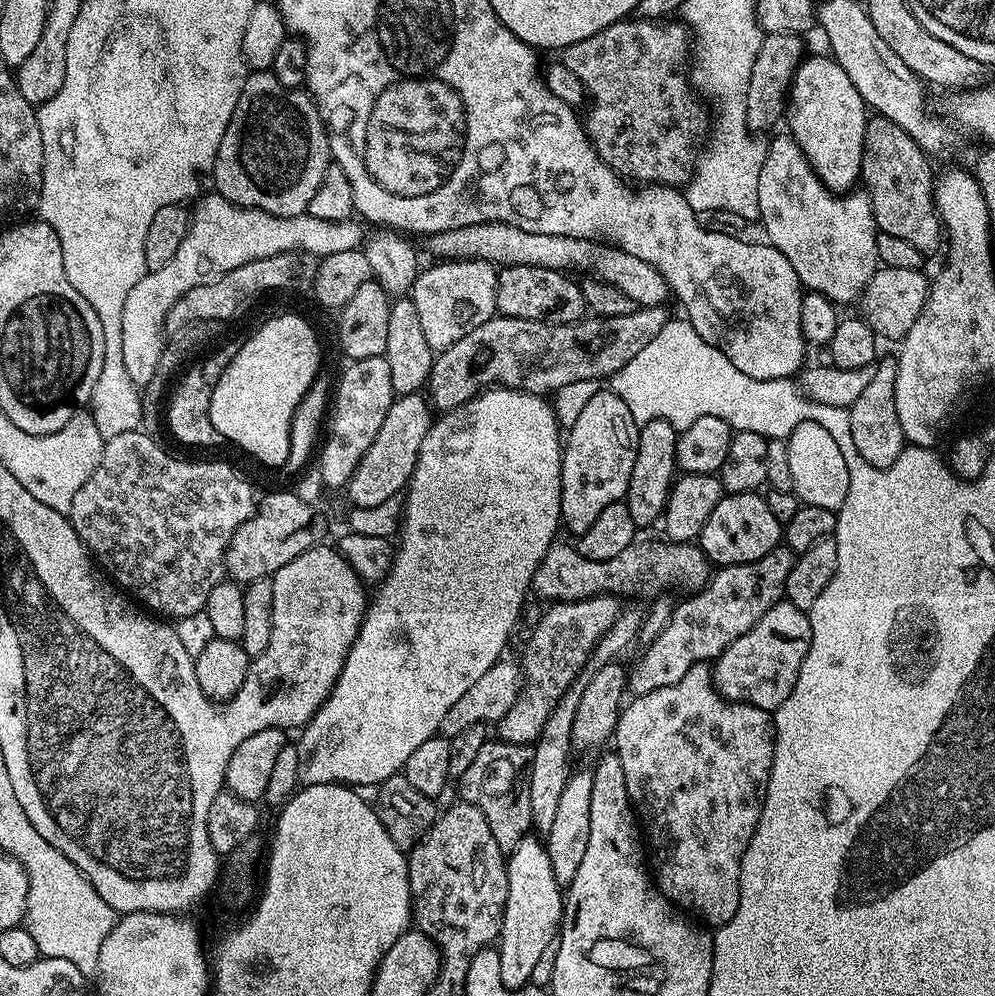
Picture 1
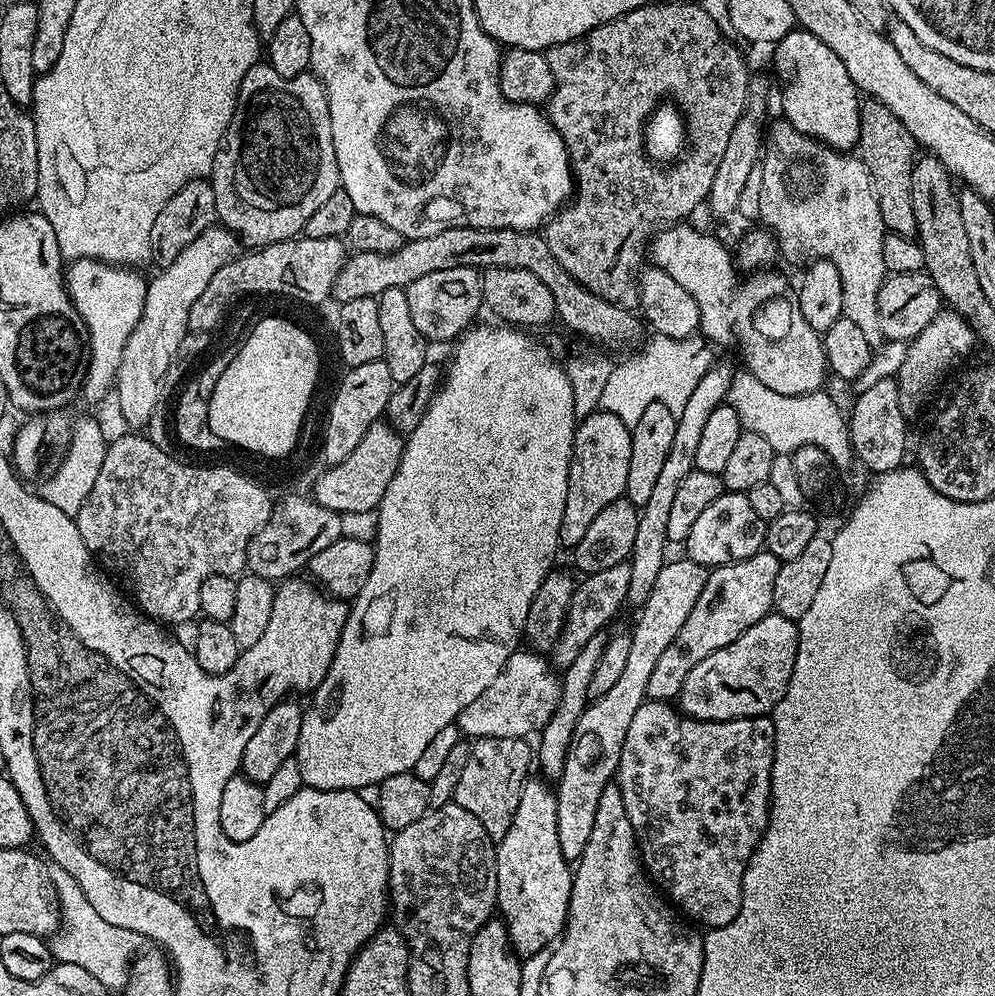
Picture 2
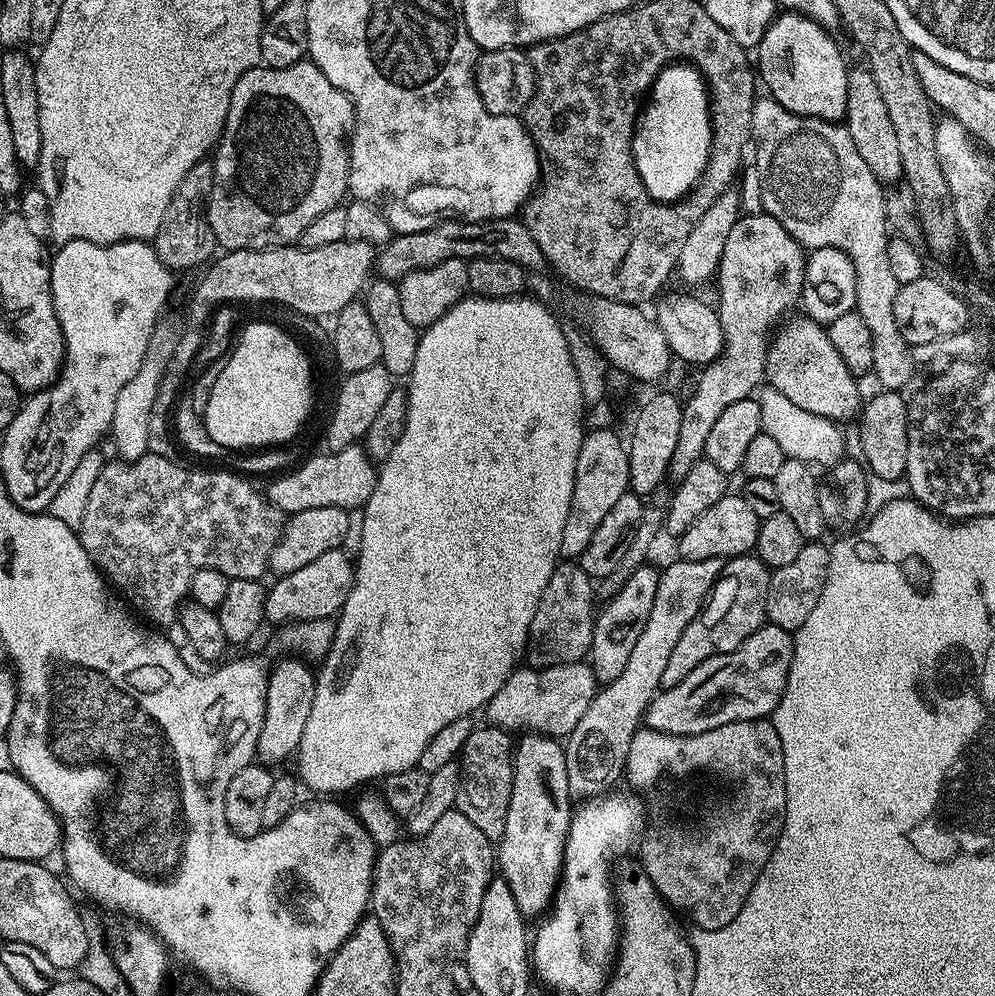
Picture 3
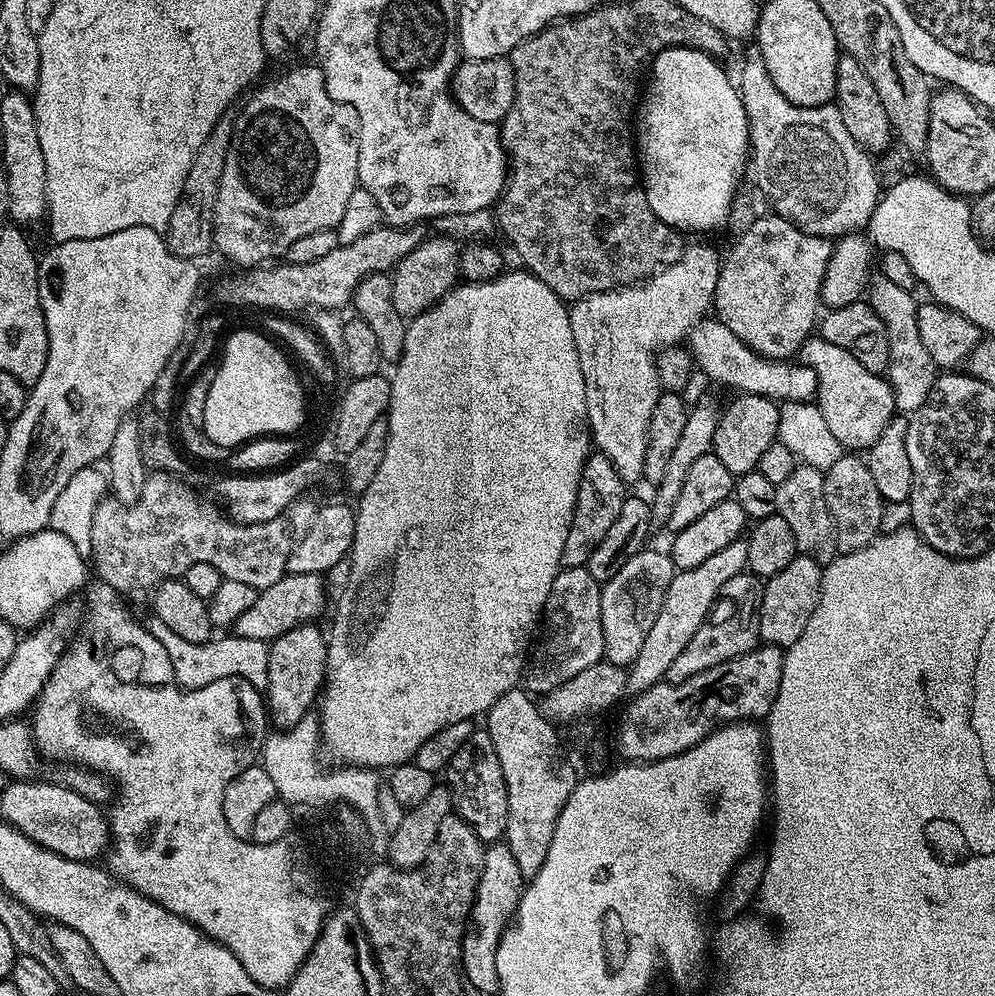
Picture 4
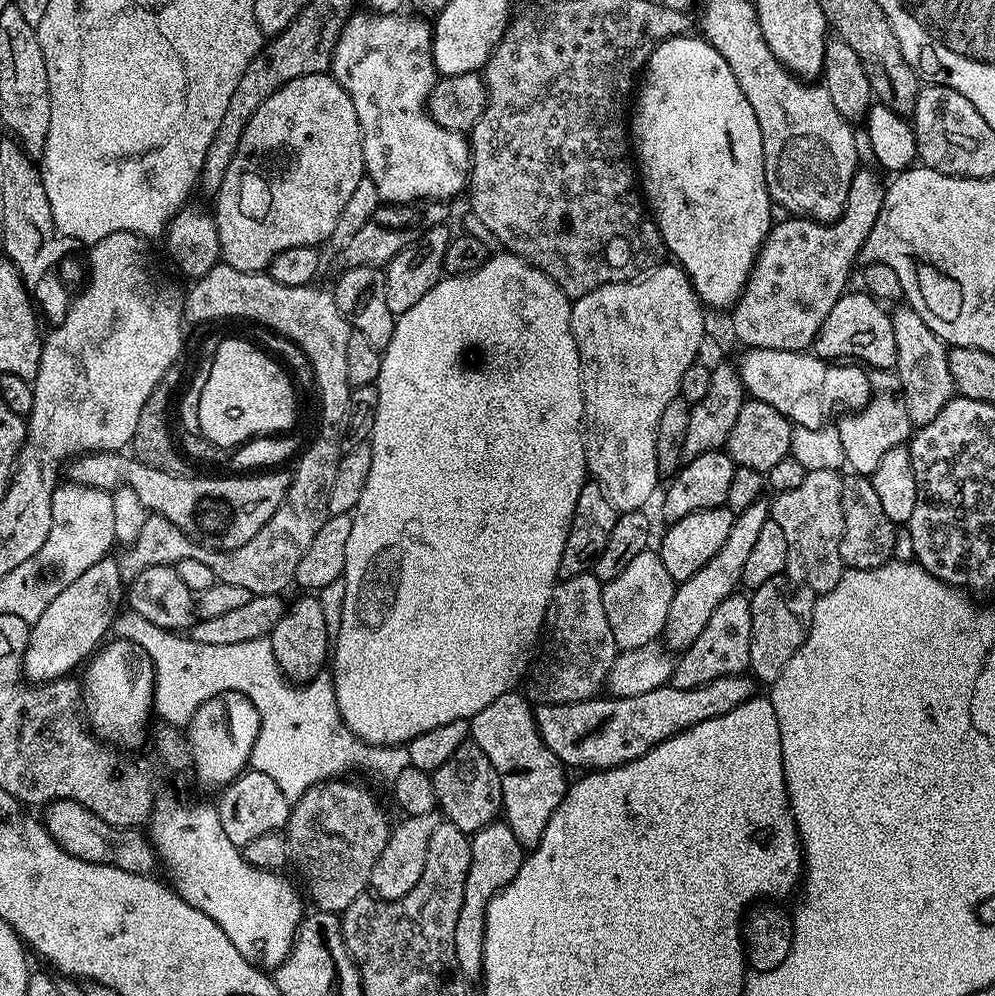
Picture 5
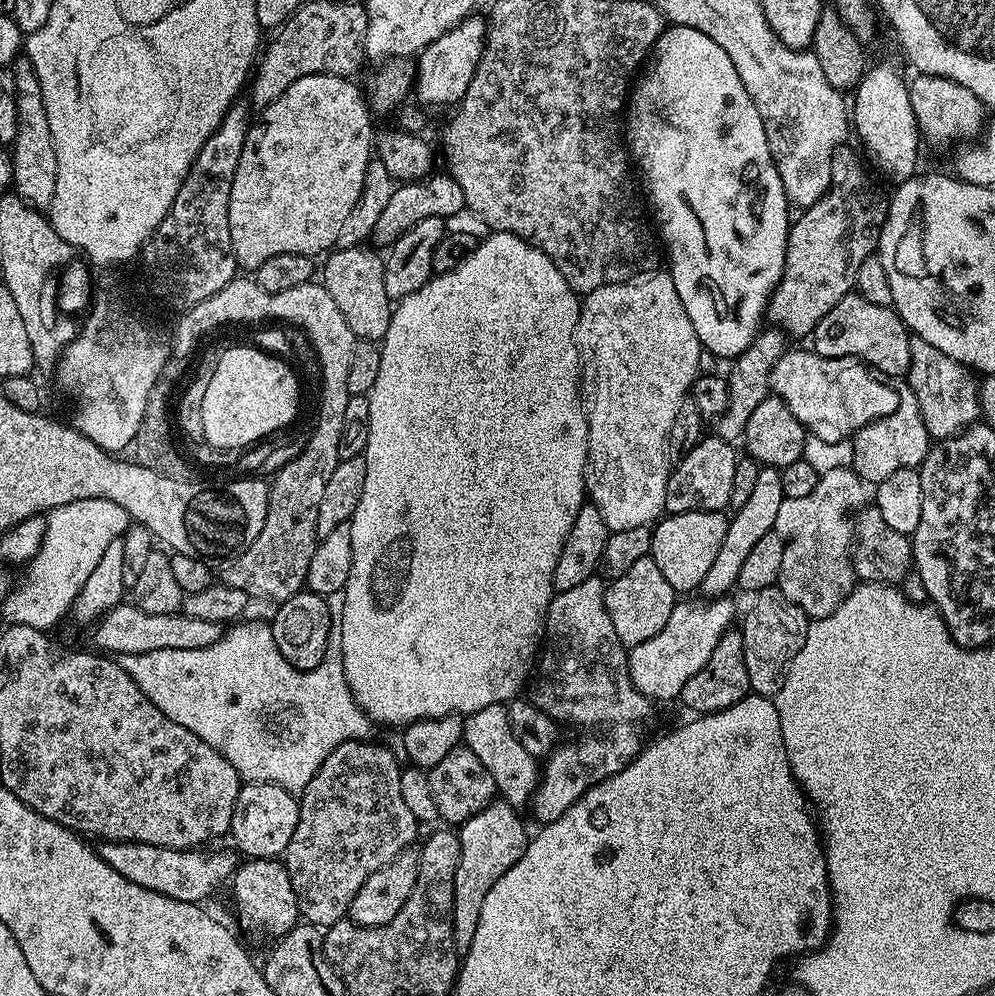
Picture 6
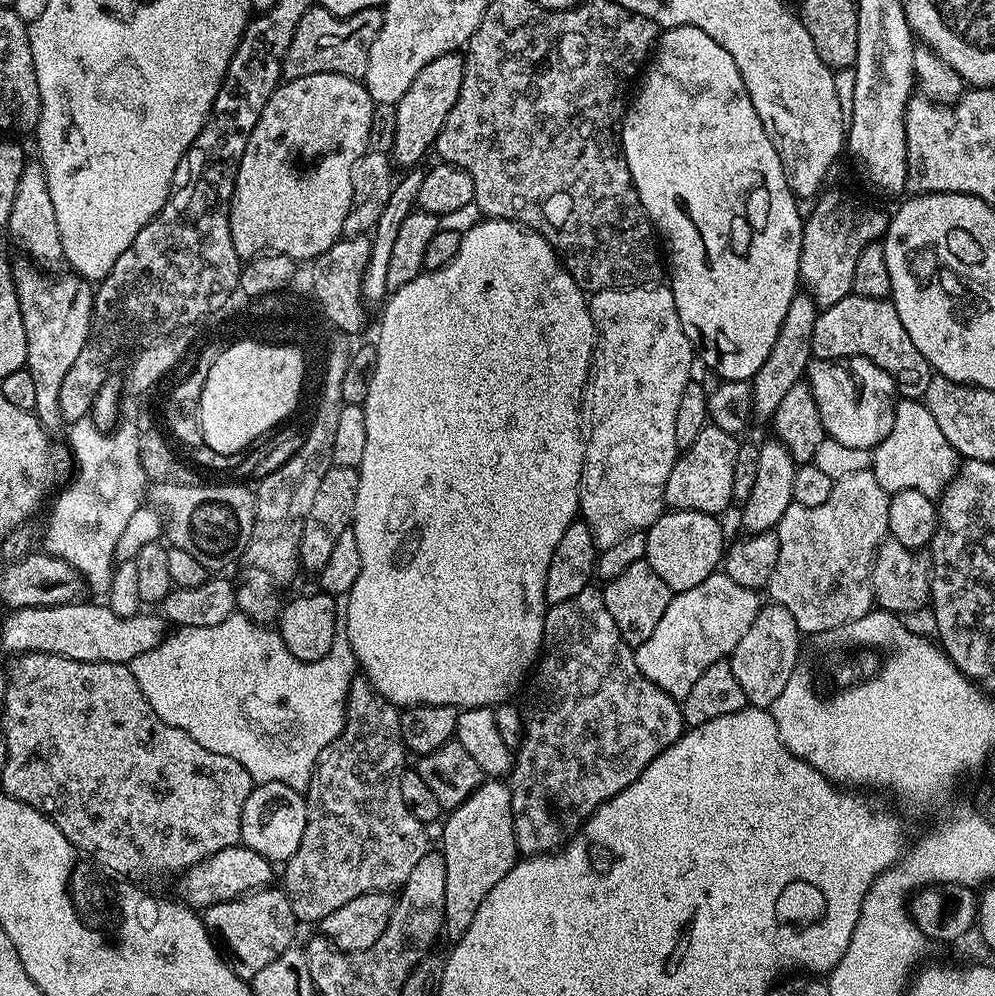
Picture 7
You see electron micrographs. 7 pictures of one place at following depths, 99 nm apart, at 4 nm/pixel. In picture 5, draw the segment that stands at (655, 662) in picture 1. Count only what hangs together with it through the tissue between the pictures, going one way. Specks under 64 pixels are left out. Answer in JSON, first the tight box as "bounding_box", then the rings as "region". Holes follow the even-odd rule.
{"bounding_box":[671,594,750,690],"region":[[[733,594],[723,600],[710,614],[706,630],[694,638],[689,648],[679,653],[672,666],[671,687],[678,690],[690,690],[703,684],[714,682],[723,676],[741,675],[749,667],[750,656],[750,600],[747,595]]]}

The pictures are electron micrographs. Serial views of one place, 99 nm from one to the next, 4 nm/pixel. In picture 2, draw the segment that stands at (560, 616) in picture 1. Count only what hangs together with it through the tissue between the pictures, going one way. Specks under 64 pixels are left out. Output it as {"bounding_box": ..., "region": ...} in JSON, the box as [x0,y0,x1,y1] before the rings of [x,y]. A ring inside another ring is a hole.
{"bounding_box":[552,561,630,669],"region":[[[629,561],[619,563],[618,566],[610,566],[610,570],[600,570],[589,573],[578,583],[571,598],[570,610],[563,632],[556,640],[556,646],[552,650],[552,662],[559,669],[566,669],[587,644],[589,638],[603,631],[606,625],[627,603],[628,587],[630,585]]]}

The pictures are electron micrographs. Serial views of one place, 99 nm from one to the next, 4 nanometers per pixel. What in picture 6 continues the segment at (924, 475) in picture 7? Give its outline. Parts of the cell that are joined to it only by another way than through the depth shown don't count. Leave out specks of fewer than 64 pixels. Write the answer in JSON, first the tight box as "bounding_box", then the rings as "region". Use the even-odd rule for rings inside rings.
{"bounding_box":[850,390,930,485],"region":[[[910,390],[901,391],[898,410],[894,410],[894,414],[881,420],[873,420],[862,431],[855,433],[850,443],[852,446],[851,467],[859,474],[865,485],[881,484],[899,468],[919,469],[928,457],[930,437],[914,394]]]}

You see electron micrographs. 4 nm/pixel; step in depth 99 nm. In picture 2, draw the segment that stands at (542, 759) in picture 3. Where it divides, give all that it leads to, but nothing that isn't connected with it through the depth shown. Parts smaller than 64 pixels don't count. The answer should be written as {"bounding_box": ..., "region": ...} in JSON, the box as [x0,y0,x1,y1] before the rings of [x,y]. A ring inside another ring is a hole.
{"bounding_box":[496,778,573,958],"region":[[[529,778],[522,786],[522,798],[518,798],[518,810],[514,814],[514,822],[510,830],[506,830],[506,838],[502,838],[496,844],[496,873],[498,874],[498,894],[496,903],[498,905],[499,915],[502,917],[504,924],[508,927],[508,941],[512,943],[512,950],[517,956],[527,958],[527,956],[536,956],[544,947],[555,945],[559,941],[564,925],[568,923],[568,903],[572,893],[573,869],[570,867],[570,861],[562,854],[562,846],[558,846],[558,802],[553,785],[544,778]]]}

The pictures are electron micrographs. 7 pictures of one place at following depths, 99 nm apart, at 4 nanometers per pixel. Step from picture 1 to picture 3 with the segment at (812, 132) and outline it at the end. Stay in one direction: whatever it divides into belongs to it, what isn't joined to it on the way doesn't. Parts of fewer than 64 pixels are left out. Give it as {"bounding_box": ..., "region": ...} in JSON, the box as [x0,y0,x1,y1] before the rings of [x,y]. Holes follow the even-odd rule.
{"bounding_box":[754,11,850,121],"region":[[[781,11],[754,49],[758,80],[763,87],[764,84],[768,87],[765,88],[767,95],[799,116],[843,121],[850,68],[844,65],[844,56],[832,36],[835,35],[829,29],[818,26],[818,22],[810,18],[796,12]]]}

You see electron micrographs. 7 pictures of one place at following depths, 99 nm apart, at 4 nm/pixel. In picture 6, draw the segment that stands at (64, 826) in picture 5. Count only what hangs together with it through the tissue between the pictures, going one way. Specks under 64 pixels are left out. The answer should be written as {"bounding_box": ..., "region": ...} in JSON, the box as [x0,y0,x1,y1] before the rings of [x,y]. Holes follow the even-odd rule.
{"bounding_box":[114,842,233,904],"region":[[[120,842],[115,845],[116,860],[114,866],[118,874],[125,876],[130,882],[138,886],[146,886],[148,890],[166,894],[172,898],[178,898],[191,904],[200,904],[219,886],[220,882],[231,872],[233,873],[232,860],[228,856],[206,856],[202,850],[185,850],[182,848],[167,848],[166,846],[154,846],[153,844],[138,844],[135,842]]]}

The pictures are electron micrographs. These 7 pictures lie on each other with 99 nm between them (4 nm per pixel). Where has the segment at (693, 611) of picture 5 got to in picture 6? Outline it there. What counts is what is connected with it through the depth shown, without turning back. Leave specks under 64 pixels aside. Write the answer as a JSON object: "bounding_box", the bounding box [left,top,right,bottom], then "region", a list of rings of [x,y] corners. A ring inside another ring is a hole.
{"bounding_box":[699,466,784,598],"region":[[[771,466],[761,467],[754,491],[750,493],[749,500],[742,507],[731,513],[722,548],[718,550],[718,554],[715,555],[710,568],[706,570],[705,577],[699,584],[699,591],[704,591],[705,597],[720,598],[728,594],[731,588],[737,587],[738,570],[742,570],[742,562],[746,562],[746,554],[750,554],[750,550],[754,550],[758,538],[773,531],[778,516],[778,506],[782,504],[784,498],[780,469]]]}

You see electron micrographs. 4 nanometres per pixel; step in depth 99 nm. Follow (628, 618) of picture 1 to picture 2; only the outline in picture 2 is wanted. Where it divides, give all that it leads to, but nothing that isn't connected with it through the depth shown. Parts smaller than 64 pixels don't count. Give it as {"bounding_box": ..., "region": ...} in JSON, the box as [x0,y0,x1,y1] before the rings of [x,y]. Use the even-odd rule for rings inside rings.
{"bounding_box":[534,362,734,779],"region":[[[720,362],[713,363],[708,373],[702,378],[702,382],[698,382],[698,386],[690,394],[686,406],[676,417],[674,439],[671,441],[666,462],[655,481],[650,499],[642,505],[640,510],[637,537],[634,538],[634,550],[631,551],[628,559],[631,570],[626,601],[629,607],[639,608],[646,602],[650,591],[654,588],[655,579],[658,578],[660,569],[667,561],[666,546],[668,547],[670,541],[666,531],[672,501],[682,481],[685,480],[686,474],[690,474],[696,466],[694,458],[698,451],[698,441],[702,430],[705,428],[710,414],[714,414],[714,410],[727,401],[733,375],[734,369],[730,365],[720,364]],[[604,630],[594,634],[580,650],[574,662],[566,669],[563,669],[558,706],[555,708],[554,714],[551,715],[549,722],[538,734],[537,740],[539,742],[536,742],[534,754],[537,767],[540,766],[541,775],[545,779],[559,779],[562,770],[565,768],[566,754],[569,752],[570,742],[573,740],[578,718],[581,717],[590,702],[590,681],[594,676],[594,669],[598,666],[599,659],[602,658],[608,637],[609,633]]]}

